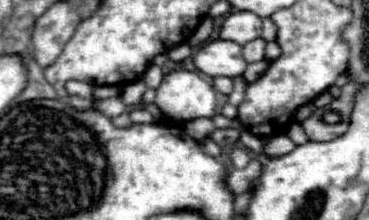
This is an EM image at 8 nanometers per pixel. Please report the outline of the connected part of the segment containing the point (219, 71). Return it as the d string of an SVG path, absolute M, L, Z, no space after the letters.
M208 41L204 43L192 57L196 69L210 77L236 77L246 69L246 61L242 57L242 47L234 41Z

